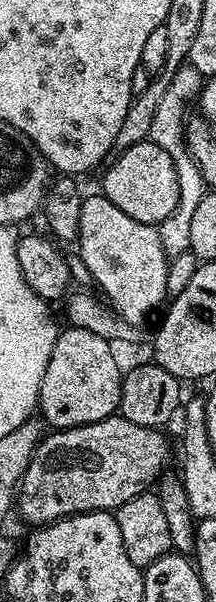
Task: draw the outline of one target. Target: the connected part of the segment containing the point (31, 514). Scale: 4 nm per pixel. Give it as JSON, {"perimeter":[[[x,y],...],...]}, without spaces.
{"perimeter":[[[115,414],[100,422],[43,435],[18,485],[17,515],[19,512],[30,526],[41,526],[77,512],[114,512],[124,502],[151,491],[167,471],[170,444],[164,433],[136,426],[136,422]]]}

